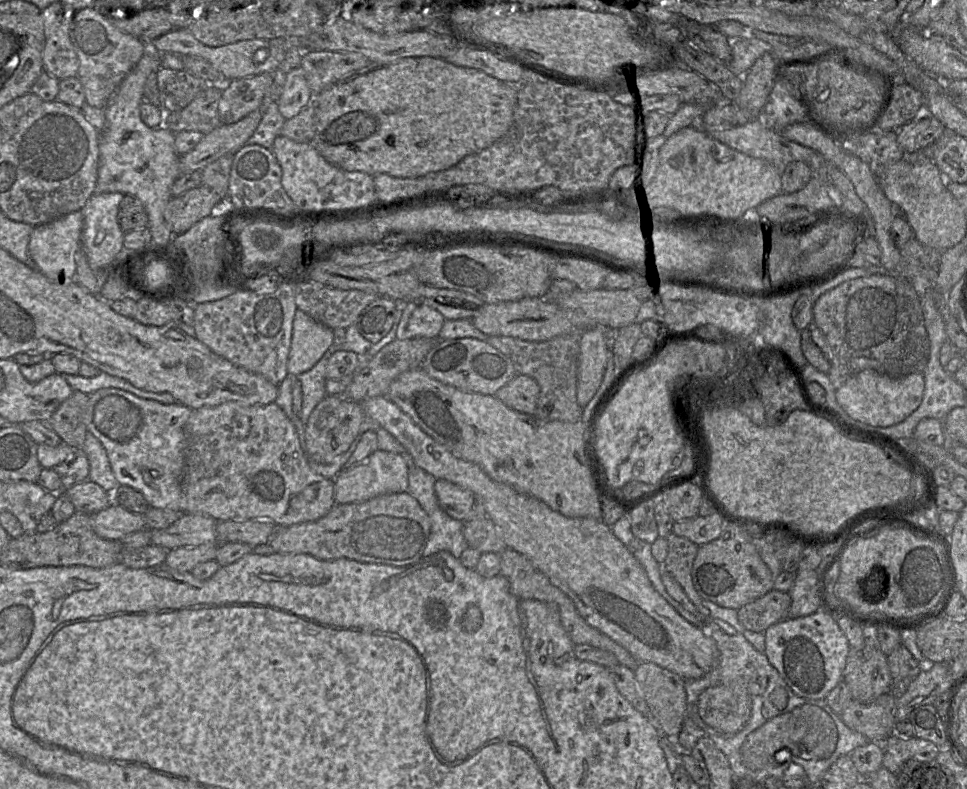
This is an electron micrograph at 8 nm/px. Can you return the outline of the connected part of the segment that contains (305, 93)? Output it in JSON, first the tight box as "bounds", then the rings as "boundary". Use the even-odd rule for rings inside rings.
{"bounds":[278,66,314,120],"boundary":[[[298,66],[283,77],[283,86],[278,98],[281,115],[289,120],[295,117],[302,108],[313,100],[314,95],[309,88],[303,69]]]}

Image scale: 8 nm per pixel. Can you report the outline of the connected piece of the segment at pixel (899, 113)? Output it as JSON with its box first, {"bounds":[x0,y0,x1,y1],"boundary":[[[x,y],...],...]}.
{"bounds":[874,77,924,131],"boundary":[[[891,77],[888,107],[874,131],[891,131],[912,121],[924,103],[924,95],[904,81]]]}

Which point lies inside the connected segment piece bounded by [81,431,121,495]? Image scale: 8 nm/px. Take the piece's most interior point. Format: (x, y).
(101, 473)

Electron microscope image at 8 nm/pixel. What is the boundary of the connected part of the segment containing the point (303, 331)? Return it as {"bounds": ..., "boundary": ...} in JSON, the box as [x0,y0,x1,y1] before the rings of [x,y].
{"bounds":[287,309,333,375],"boundary":[[[296,309],[287,370],[299,375],[311,369],[333,344],[333,331]]]}

